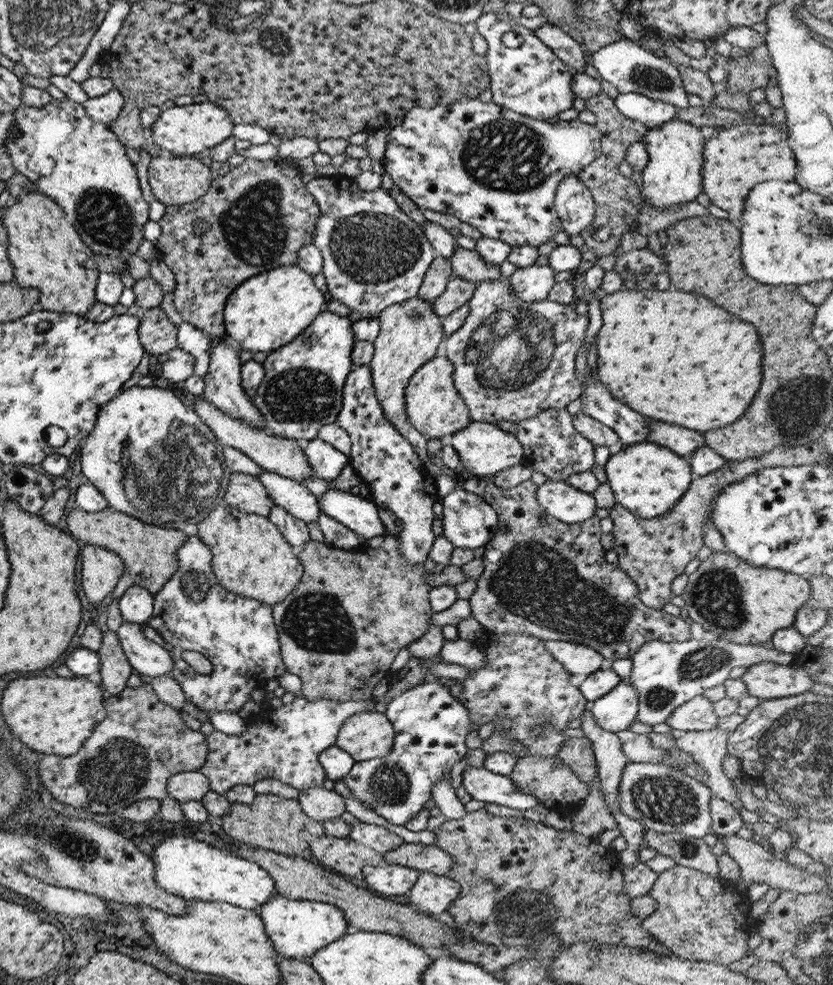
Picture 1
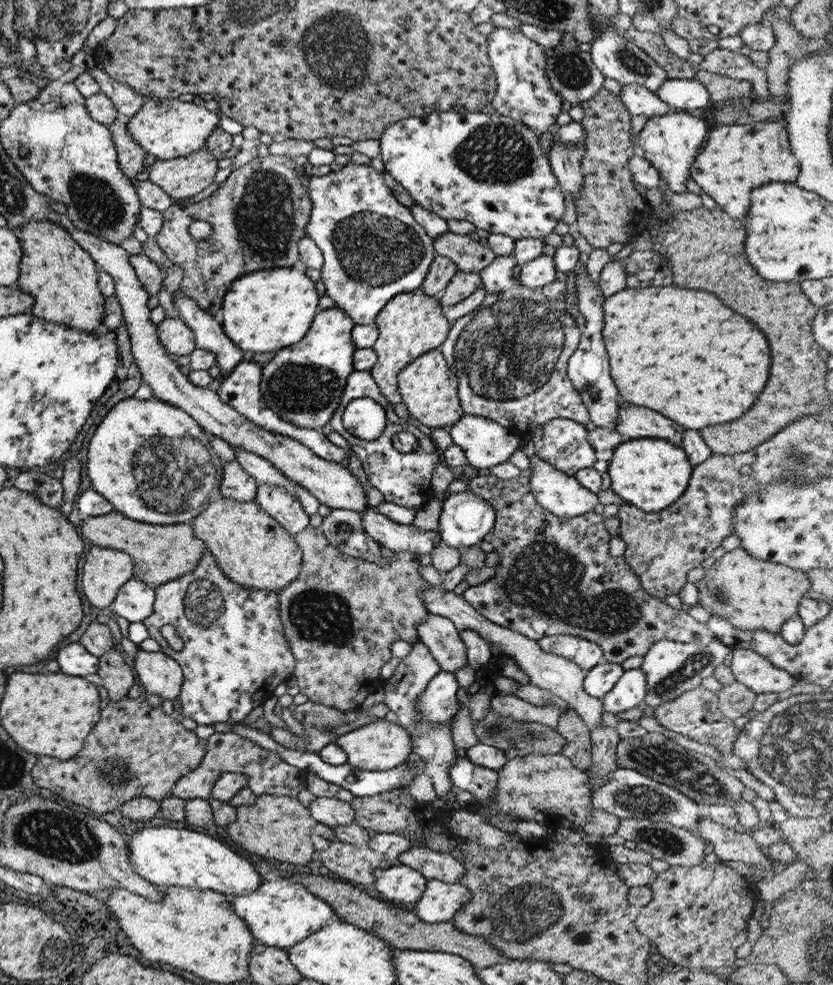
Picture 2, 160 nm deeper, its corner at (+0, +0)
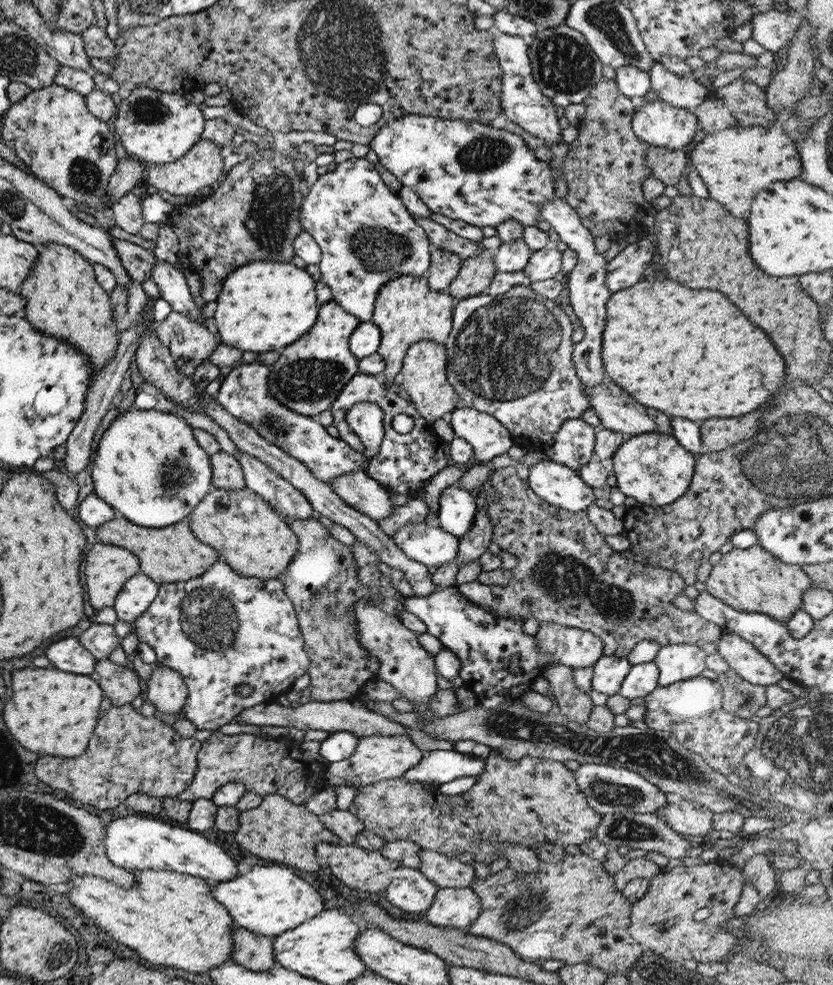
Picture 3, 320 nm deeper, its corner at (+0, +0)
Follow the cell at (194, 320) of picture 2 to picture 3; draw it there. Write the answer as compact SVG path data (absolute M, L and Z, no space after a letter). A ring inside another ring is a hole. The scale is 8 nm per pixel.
M155 259L150 272L151 281L159 289L158 298L168 302L173 311L191 317L195 322L202 325L209 322L211 314L203 313L203 309L193 302L181 269L176 269L171 263Z

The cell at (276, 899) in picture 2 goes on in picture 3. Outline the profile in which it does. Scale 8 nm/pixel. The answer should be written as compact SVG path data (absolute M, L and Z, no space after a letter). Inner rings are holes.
M255 864L245 874L237 873L233 879L222 883L209 883L209 887L211 896L225 908L235 926L271 940L324 910L317 891L294 875L290 867L283 868L281 864Z

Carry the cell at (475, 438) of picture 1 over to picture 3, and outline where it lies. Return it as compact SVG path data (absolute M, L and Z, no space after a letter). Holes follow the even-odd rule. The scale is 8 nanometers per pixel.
M455 407L449 413L448 425L455 437L470 444L476 463L488 463L491 458L506 453L510 446L516 444L513 434L496 418L474 408Z

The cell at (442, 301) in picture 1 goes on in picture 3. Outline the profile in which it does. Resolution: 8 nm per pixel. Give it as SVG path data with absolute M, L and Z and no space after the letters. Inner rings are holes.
M480 243L478 246L479 254L460 261L458 273L448 286L446 292L453 298L454 302L483 293L496 274L495 263L491 259L491 254Z

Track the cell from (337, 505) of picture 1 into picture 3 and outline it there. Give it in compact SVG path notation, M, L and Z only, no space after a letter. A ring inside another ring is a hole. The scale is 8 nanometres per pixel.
M424 522L398 528L392 540L407 558L426 567L441 566L457 556L458 538Z

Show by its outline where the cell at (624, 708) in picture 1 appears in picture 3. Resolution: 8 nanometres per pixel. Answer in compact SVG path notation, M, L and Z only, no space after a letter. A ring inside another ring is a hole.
M653 661L630 665L616 694L629 701L631 698L645 697L658 685L657 681L658 668Z

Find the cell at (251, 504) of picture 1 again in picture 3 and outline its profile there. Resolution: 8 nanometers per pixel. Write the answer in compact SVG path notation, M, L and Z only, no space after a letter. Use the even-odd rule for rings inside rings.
M220 450L208 457L212 487L221 490L243 490L245 488L244 476L235 456Z

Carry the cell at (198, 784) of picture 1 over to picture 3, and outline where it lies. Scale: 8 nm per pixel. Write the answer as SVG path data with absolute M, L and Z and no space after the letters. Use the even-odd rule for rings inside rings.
M215 730L197 751L197 768L193 780L176 797L190 803L197 799L210 800L222 784L239 782L245 791L257 796L279 795L293 804L303 804L313 791L325 785L322 775L326 766L319 763L313 765L309 760L304 760L301 754L299 744L288 736L277 739L259 734L225 735Z

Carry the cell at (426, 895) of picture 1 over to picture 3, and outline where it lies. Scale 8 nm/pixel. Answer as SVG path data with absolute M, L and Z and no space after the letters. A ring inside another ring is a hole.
M438 888L429 908L423 912L423 920L438 927L457 928L465 931L477 918L480 911L480 900L469 888Z

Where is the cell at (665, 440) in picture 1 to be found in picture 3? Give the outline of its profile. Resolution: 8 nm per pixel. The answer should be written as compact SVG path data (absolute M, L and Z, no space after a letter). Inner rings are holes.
M607 378L594 387L583 386L582 392L587 397L587 402L591 410L597 415L601 424L600 426L605 429L628 436L648 432L663 433L666 435L672 434L669 418L665 414L661 414L661 412L657 412L653 408L645 408L645 406L637 404L631 396L627 396L625 392L621 392L621 388L617 388L617 384L611 380L607 380Z

